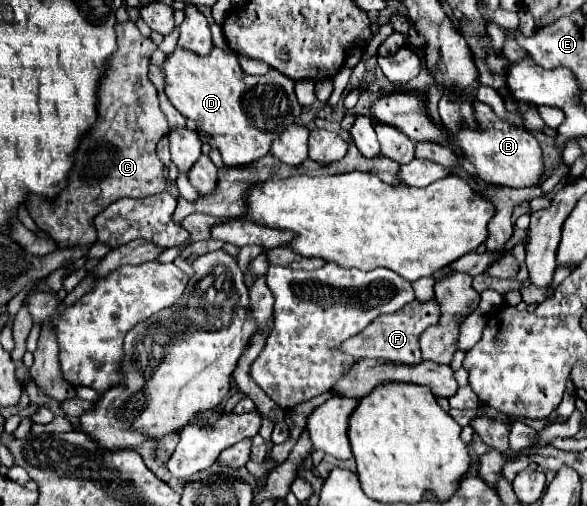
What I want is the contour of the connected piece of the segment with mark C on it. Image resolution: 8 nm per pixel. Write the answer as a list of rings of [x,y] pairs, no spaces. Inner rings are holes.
[[[131,20],[116,23],[115,30],[118,48],[113,58],[109,58],[109,70],[99,84],[99,118],[81,140],[67,188],[53,202],[45,202],[35,196],[27,204],[35,224],[55,238],[61,248],[73,244],[91,246],[97,240],[93,218],[101,210],[121,198],[145,198],[159,194],[167,184],[163,172],[165,168],[155,148],[167,134],[169,126],[159,108],[157,90],[147,78],[149,58],[157,46],[151,38],[142,36]]]

